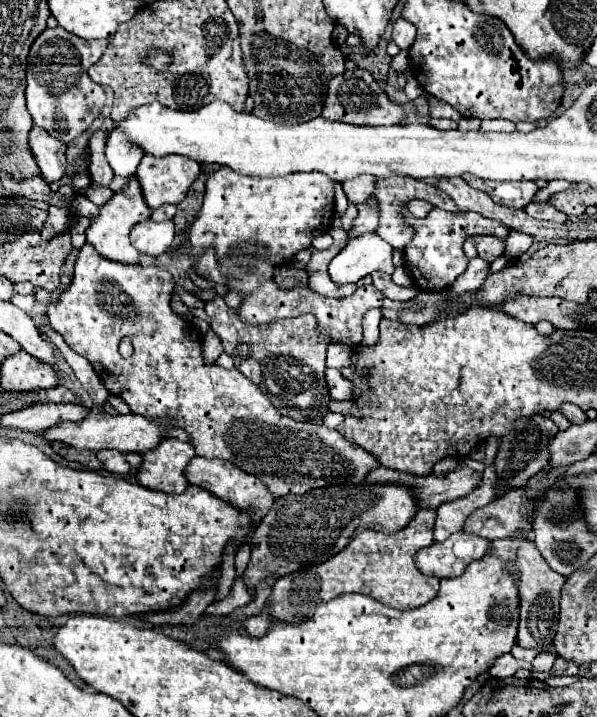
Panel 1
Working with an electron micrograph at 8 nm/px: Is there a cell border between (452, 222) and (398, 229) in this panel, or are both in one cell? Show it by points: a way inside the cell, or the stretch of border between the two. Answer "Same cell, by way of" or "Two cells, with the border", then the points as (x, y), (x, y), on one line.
Two cells, with the border (404, 252), (405, 247), (408, 247), (408, 244), (415, 237), (415, 230), (407, 224), (404, 216), (406, 211)

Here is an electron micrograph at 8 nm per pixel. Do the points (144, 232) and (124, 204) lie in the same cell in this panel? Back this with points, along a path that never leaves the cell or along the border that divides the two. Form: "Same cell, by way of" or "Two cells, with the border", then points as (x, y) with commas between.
Two cells, with the border (141, 254), (133, 247), (130, 240), (130, 232), (135, 225), (150, 218)

